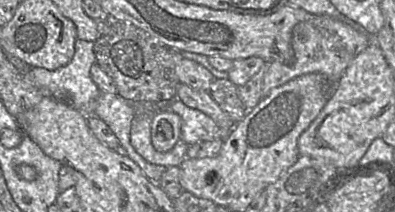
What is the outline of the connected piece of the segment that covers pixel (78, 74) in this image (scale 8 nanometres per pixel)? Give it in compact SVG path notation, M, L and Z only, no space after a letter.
M77 39L73 59L67 65L56 70L28 67L24 71L18 69L17 71L31 85L39 89L44 96L50 96L58 100L67 100L74 108L90 116L94 112L95 102L100 94L98 86L90 75L90 69L94 64L96 64L94 42Z

